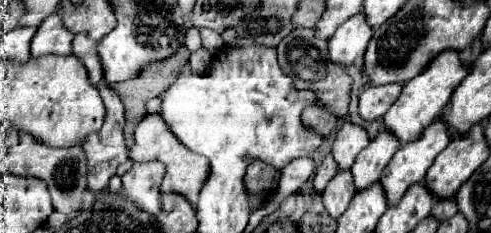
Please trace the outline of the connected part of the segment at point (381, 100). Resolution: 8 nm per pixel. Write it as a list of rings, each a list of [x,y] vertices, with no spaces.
[[[385,84],[385,86],[367,86],[359,94],[359,114],[365,120],[379,120],[393,106],[401,94],[403,84]]]

